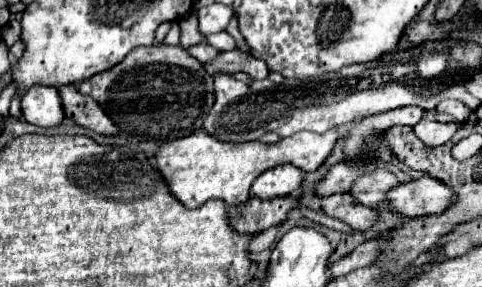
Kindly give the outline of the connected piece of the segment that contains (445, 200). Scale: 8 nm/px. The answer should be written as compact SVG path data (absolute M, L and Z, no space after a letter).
M424 175L416 181L408 181L396 185L386 193L386 203L392 213L402 217L424 217L436 215L452 205L454 193L442 181L434 181L432 177Z

